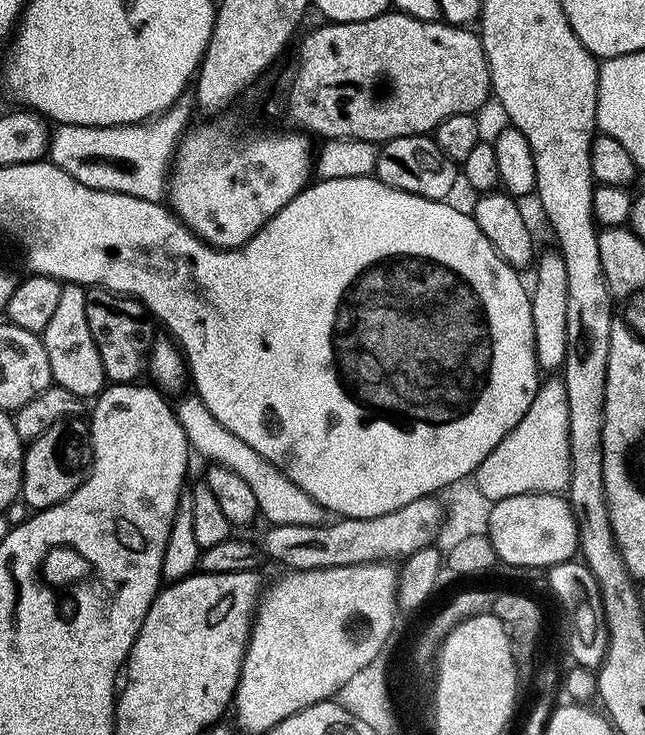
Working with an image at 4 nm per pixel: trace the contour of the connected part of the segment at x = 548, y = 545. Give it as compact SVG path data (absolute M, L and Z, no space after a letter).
M531 492L528 495L515 495L513 498L495 501L490 512L487 536L490 537L497 559L502 564L522 568L546 570L563 561L573 559L579 551L576 519L567 499L559 493Z

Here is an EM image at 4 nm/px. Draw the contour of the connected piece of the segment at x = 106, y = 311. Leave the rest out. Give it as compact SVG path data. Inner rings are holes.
M88 288L84 297L86 322L90 322L90 338L94 338L98 358L102 358L105 381L114 384L139 381L145 375L148 354L154 343L154 324L144 305L133 297L122 296L105 288Z

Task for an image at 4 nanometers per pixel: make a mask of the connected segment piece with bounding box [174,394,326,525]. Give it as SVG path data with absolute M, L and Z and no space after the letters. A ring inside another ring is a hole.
M189 394L175 405L174 411L179 418L179 424L187 434L189 449L208 460L211 465L222 465L234 471L246 481L246 486L253 491L258 500L259 515L268 520L269 525L318 525L326 518L326 510L316 500L310 498L305 491L292 483L278 469L262 458L256 450L251 449L242 438L231 434L212 414L199 396Z

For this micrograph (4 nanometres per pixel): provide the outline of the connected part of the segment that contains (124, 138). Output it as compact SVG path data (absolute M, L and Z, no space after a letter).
M186 90L166 112L142 124L115 124L101 128L61 124L51 133L48 156L52 163L86 186L160 202L166 196L166 179L176 145L190 126L192 112L194 96Z

